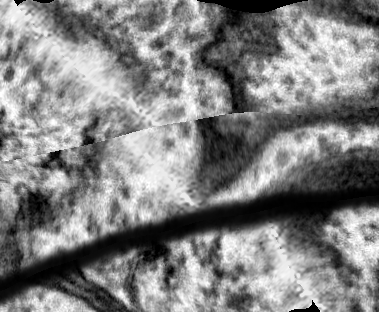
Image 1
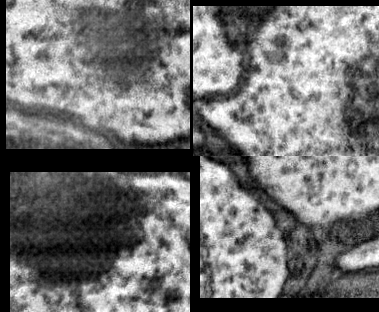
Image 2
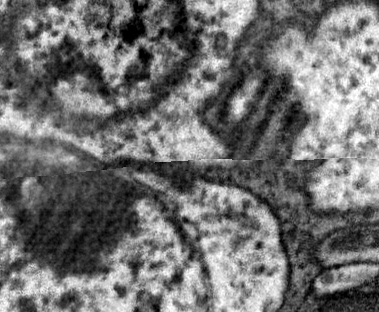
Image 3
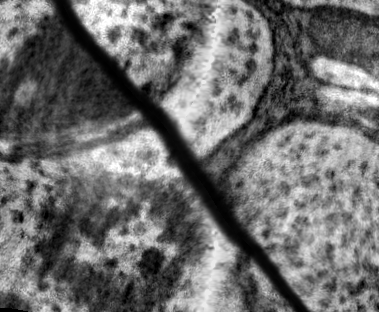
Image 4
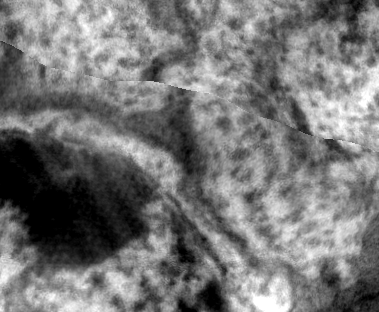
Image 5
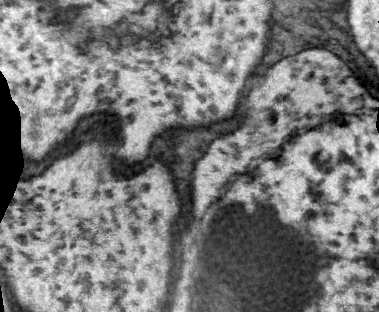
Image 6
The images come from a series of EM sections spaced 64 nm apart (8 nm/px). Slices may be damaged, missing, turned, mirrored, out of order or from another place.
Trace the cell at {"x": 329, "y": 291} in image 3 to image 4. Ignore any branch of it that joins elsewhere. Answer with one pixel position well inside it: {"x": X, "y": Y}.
{"x": 341, "y": 73}

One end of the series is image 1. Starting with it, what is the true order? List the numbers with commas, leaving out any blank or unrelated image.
1, 5, 6, 2, 4, 3

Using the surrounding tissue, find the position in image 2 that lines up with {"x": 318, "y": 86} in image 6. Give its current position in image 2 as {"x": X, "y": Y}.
{"x": 249, "y": 277}

